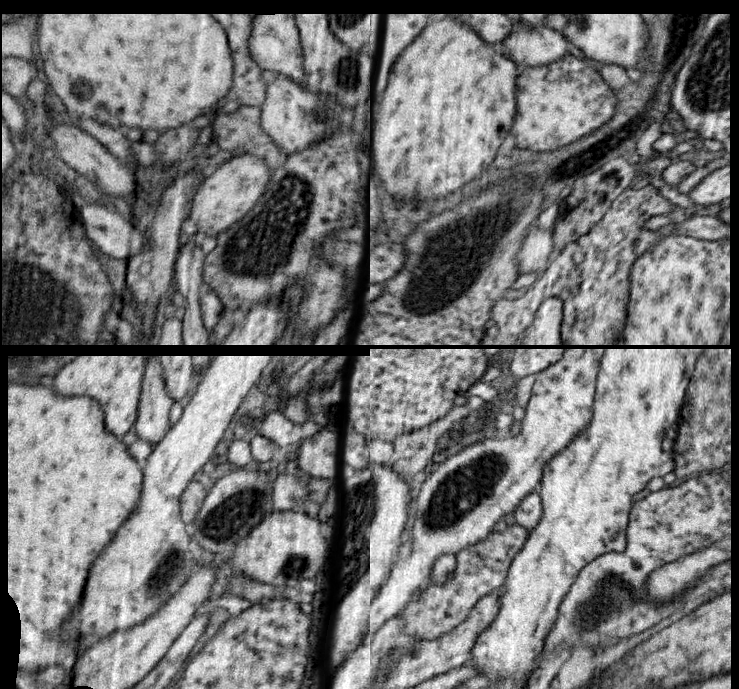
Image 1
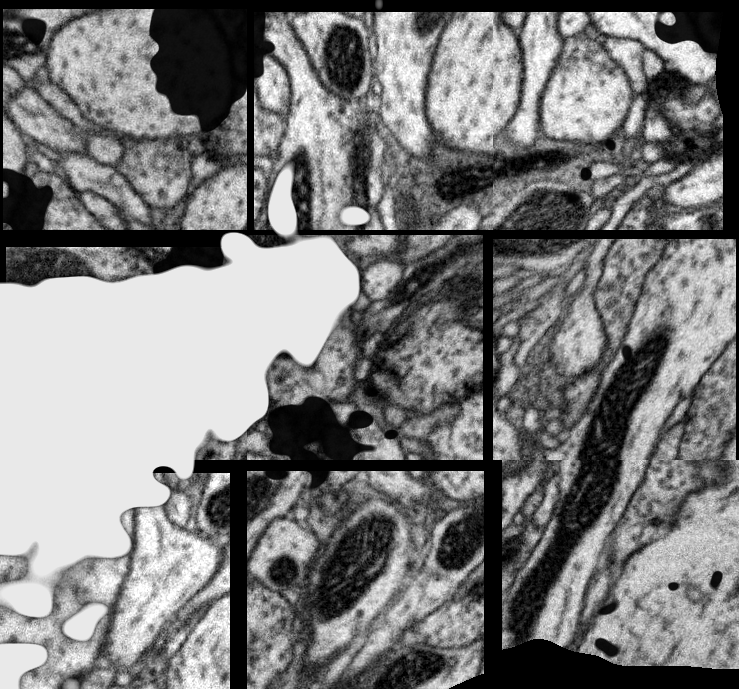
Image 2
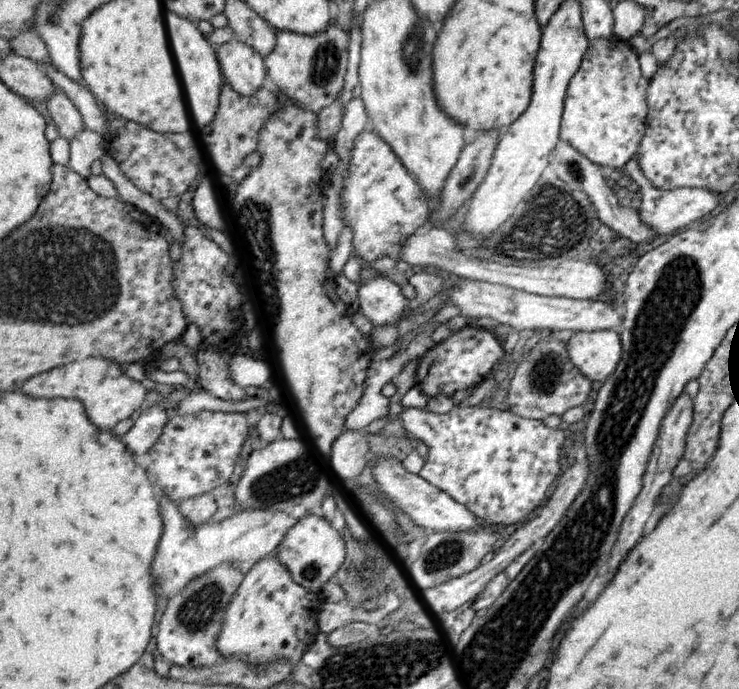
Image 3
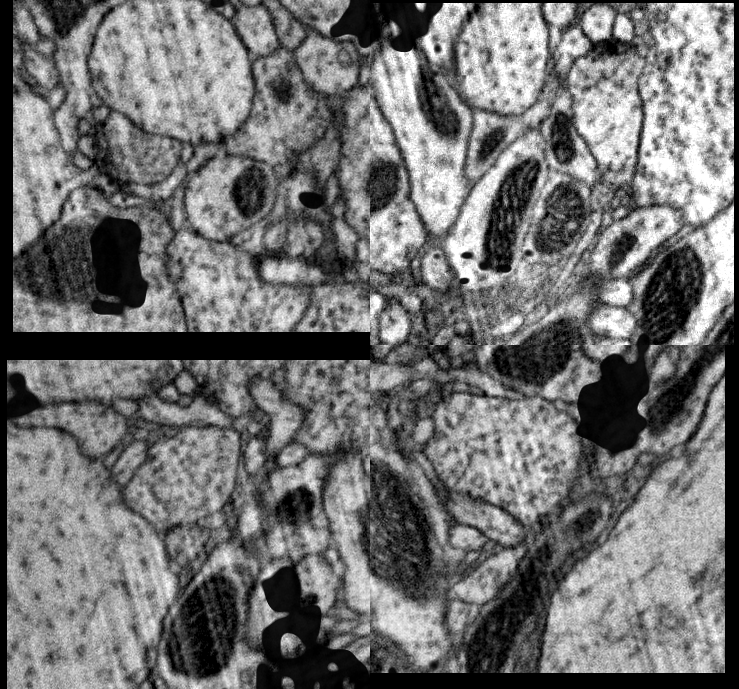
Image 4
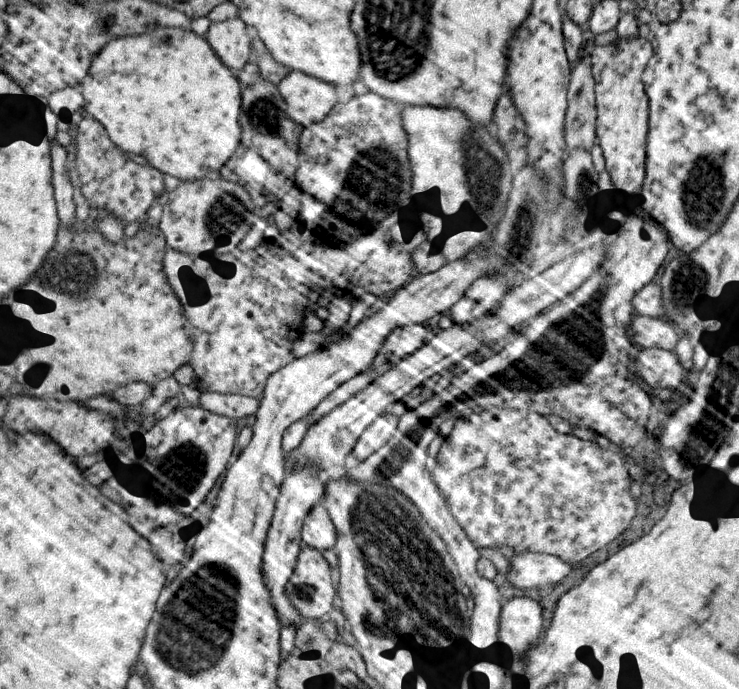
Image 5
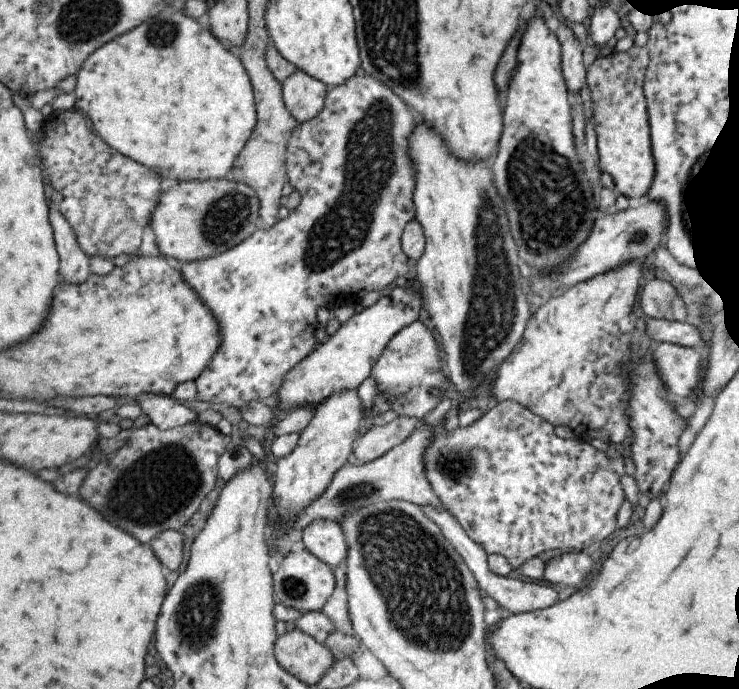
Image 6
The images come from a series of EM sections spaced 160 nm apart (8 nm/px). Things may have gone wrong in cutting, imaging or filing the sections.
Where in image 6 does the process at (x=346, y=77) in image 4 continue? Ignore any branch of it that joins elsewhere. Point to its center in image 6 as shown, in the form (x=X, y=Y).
(x=306, y=96)

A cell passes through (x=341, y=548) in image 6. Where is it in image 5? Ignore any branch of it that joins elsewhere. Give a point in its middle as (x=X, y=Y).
(x=320, y=530)

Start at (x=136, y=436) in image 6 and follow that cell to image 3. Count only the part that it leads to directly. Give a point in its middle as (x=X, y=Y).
(x=197, y=456)

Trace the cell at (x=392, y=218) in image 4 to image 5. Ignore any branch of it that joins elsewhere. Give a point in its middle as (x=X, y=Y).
(x=242, y=310)

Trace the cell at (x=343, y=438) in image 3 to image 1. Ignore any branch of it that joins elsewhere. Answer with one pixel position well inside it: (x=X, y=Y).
(x=327, y=454)

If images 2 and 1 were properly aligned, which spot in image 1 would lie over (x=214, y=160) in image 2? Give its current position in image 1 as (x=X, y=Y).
(x=217, y=161)

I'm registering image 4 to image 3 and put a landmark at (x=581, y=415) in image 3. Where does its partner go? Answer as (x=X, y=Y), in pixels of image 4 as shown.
(x=573, y=396)

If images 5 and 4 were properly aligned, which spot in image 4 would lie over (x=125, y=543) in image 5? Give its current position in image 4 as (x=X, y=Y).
(x=137, y=552)

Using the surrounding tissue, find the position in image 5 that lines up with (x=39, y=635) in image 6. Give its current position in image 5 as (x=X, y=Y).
(x=23, y=646)

